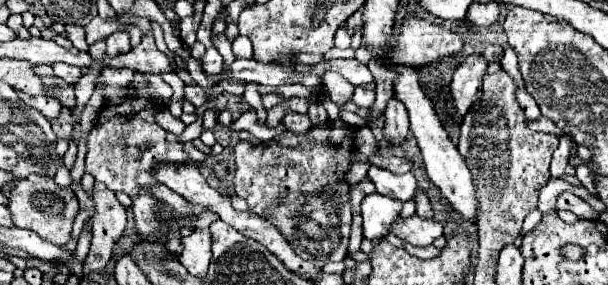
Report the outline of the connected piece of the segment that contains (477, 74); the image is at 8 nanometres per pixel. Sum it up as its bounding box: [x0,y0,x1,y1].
[449,54,487,118]

